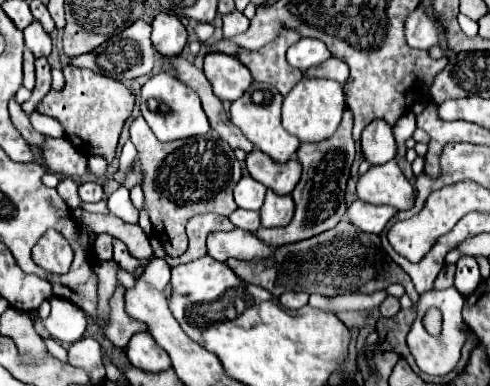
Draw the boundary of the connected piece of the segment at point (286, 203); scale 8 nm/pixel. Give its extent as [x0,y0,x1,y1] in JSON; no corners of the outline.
[261,190,293,228]

